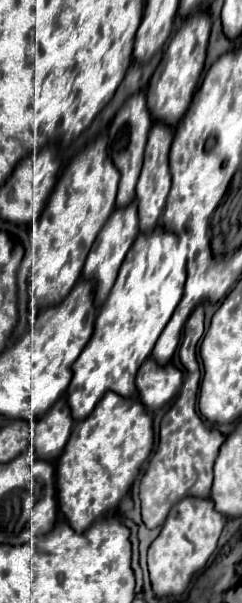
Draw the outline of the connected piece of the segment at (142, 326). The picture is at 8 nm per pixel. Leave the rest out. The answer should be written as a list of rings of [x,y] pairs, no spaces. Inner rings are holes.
[[[156,228],[152,234],[140,234],[136,238],[136,242],[132,244],[130,252],[126,254],[126,260],[118,272],[116,284],[96,318],[94,336],[90,338],[88,346],[84,348],[84,352],[72,366],[74,378],[68,386],[68,406],[72,410],[74,420],[84,420],[106,392],[116,392],[124,398],[130,398],[136,394],[136,384],[134,384],[136,372],[142,366],[142,362],[150,356],[158,336],[162,334],[164,326],[168,324],[168,320],[170,320],[172,312],[176,310],[176,306],[182,298],[182,292],[184,292],[186,244],[180,242],[182,238],[186,238],[186,236],[184,234],[166,234],[162,228]]]

